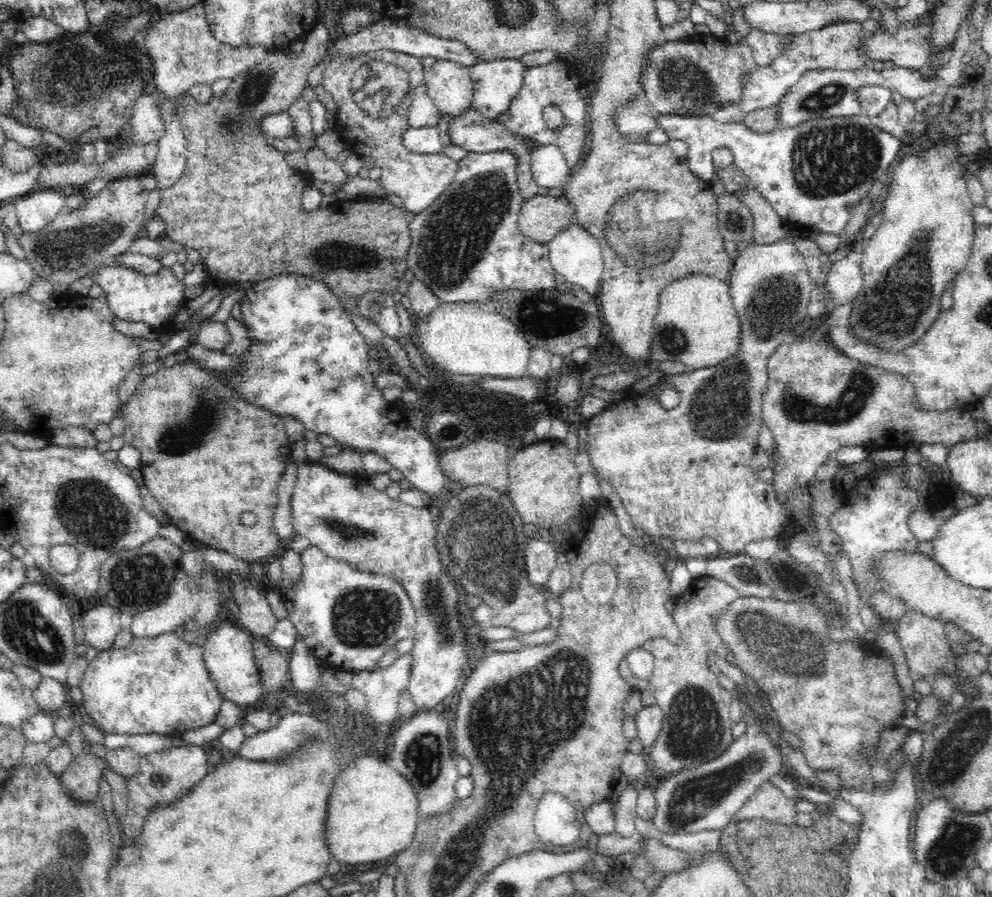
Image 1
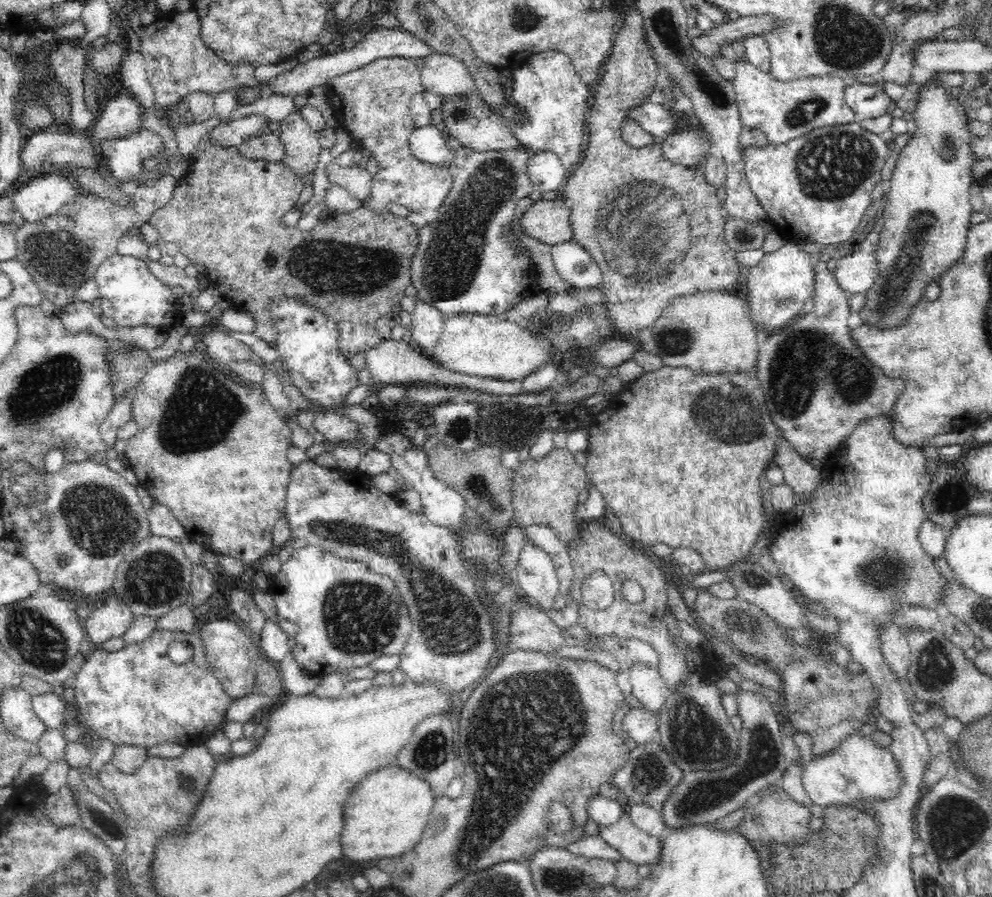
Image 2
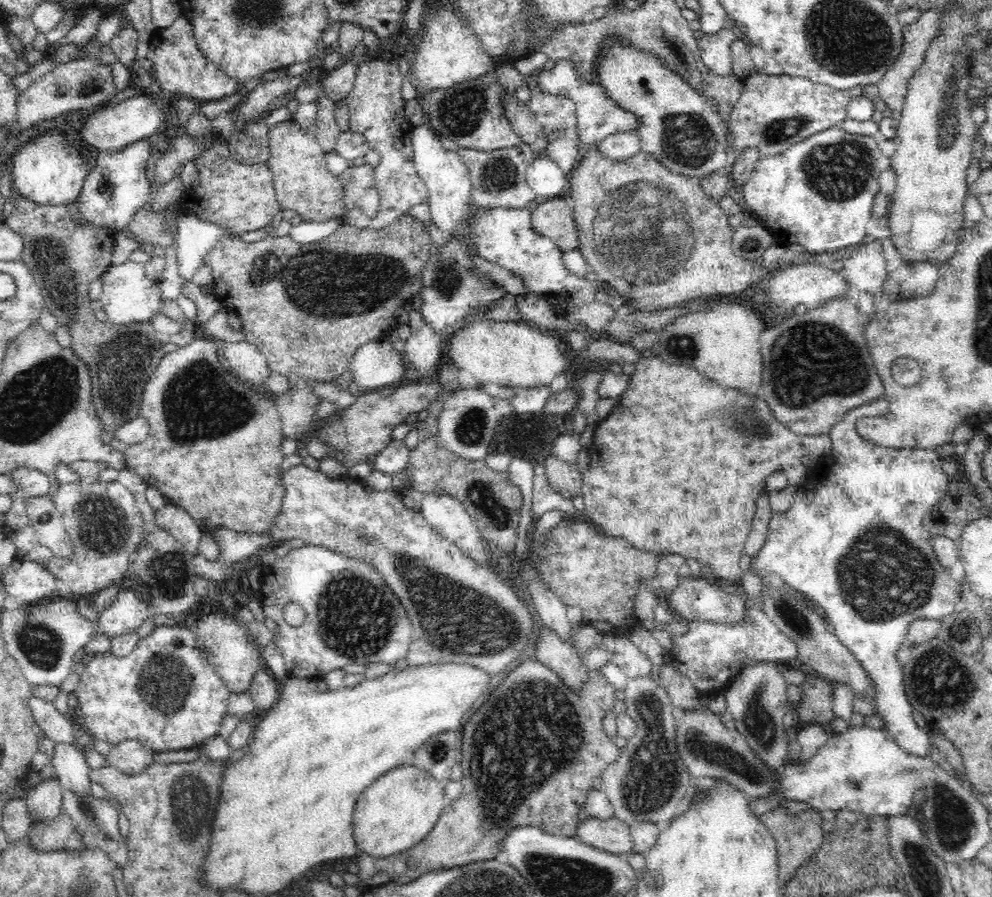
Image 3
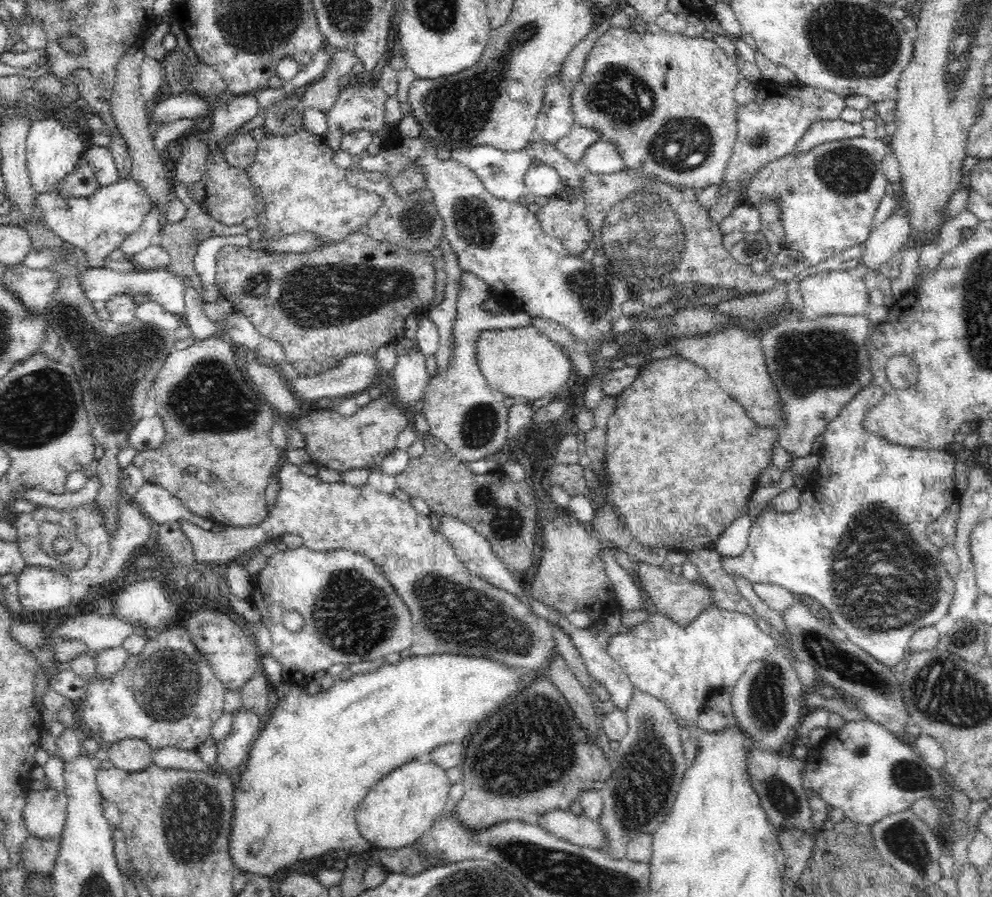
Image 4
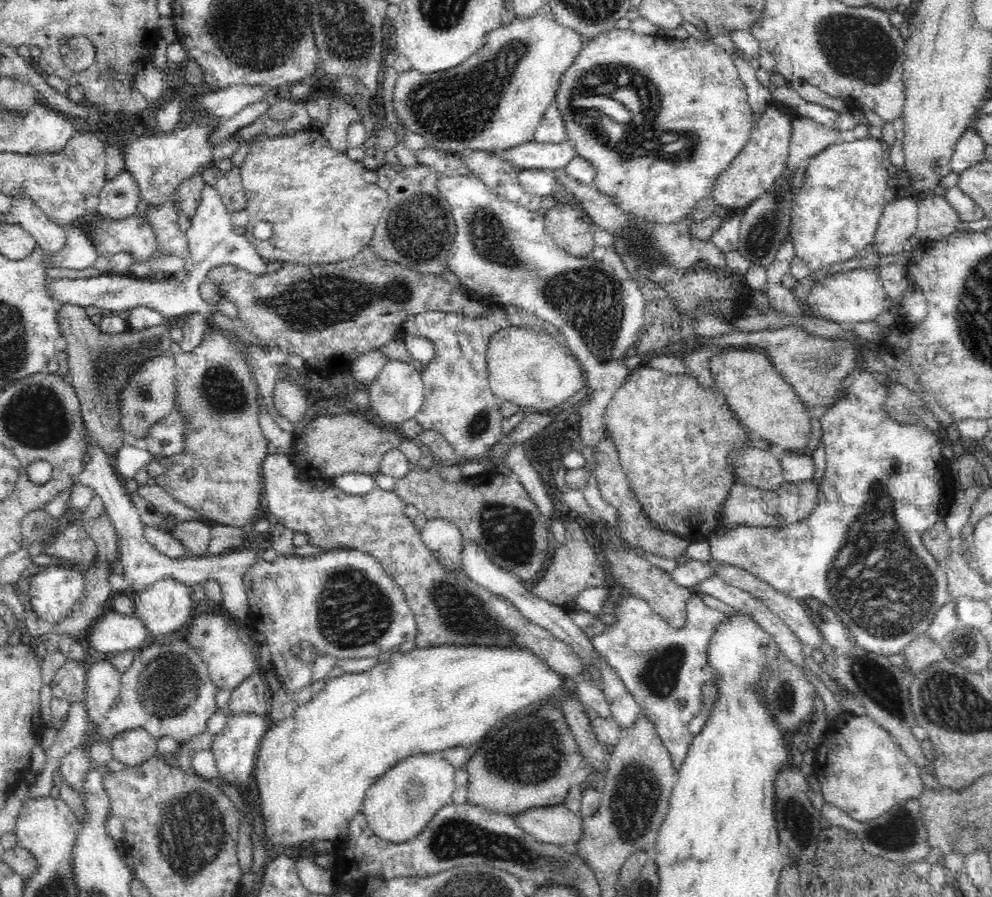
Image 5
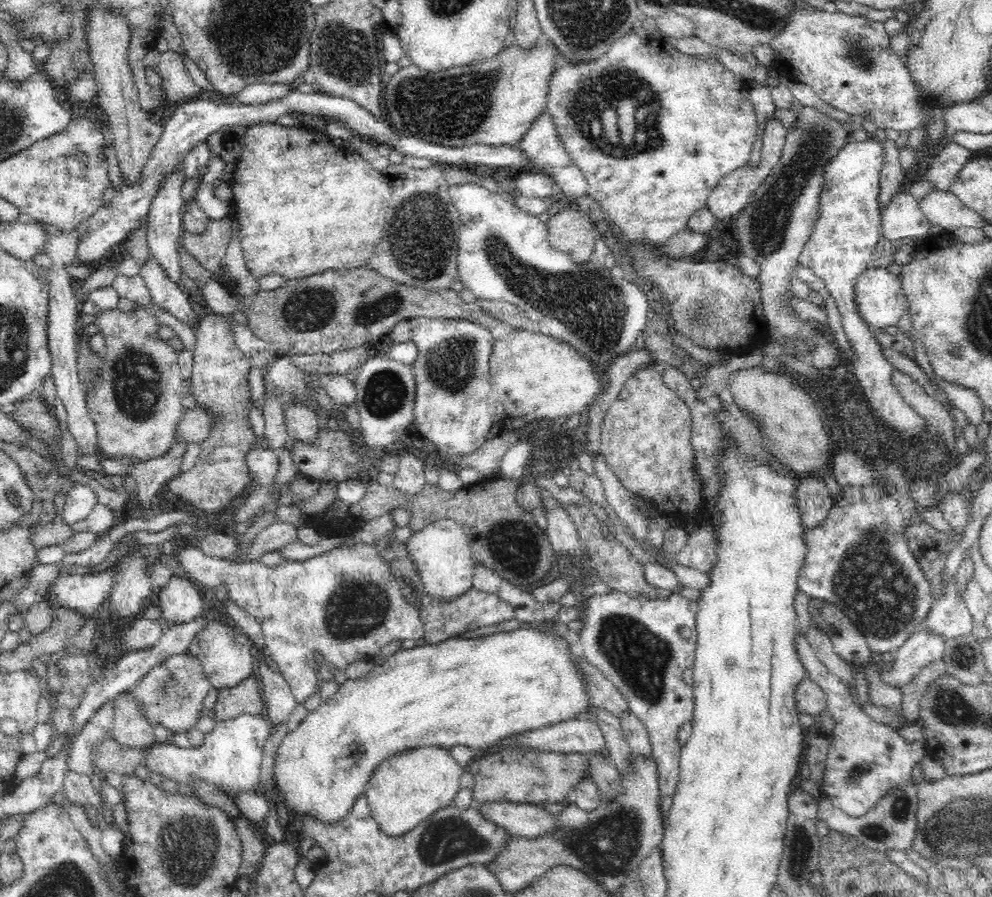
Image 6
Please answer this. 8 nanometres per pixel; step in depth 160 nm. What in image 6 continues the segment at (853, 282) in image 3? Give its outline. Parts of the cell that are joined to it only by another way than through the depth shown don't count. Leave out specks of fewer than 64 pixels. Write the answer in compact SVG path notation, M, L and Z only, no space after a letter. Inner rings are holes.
M899 191L881 210L881 236L892 241L900 238L927 238L929 220L924 216L919 202L910 193Z

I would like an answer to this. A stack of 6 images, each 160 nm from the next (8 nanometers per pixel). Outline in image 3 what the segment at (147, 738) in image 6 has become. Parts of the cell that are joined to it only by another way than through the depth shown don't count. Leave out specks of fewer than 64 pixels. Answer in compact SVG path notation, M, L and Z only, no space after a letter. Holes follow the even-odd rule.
M123 740L117 745L111 746L107 754L107 763L118 768L119 772L126 775L142 773L153 763L153 754L140 741Z

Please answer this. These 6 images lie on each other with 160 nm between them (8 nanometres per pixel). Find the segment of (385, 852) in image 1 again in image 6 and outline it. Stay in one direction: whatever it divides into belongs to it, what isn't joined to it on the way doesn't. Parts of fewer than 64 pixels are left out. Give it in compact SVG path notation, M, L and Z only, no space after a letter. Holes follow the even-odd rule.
M438 746L408 749L385 758L366 784L363 794L379 830L387 836L403 836L439 809L453 803L461 790L461 777L466 768L450 756L448 750Z

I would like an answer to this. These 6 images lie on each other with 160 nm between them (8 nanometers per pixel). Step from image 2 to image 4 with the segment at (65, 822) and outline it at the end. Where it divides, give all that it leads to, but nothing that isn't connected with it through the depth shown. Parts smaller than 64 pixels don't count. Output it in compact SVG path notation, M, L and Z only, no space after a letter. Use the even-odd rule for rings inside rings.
M29 837L22 846L21 862L28 872L51 872L60 852L61 839L42 841Z

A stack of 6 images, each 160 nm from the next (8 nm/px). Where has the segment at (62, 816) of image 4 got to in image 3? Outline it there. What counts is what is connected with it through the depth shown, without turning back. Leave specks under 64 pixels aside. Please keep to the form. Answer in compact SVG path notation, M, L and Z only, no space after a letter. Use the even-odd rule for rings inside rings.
M56 776L43 780L28 793L27 808L34 824L52 821L63 809L63 788Z

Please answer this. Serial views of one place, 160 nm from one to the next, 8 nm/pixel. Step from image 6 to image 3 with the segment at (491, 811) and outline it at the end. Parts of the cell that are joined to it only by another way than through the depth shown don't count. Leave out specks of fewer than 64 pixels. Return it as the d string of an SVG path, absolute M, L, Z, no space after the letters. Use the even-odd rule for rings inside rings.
M590 817L580 821L576 827L576 836L582 843L625 858L628 853L634 853L629 825L618 821L615 817L609 820L599 820Z

